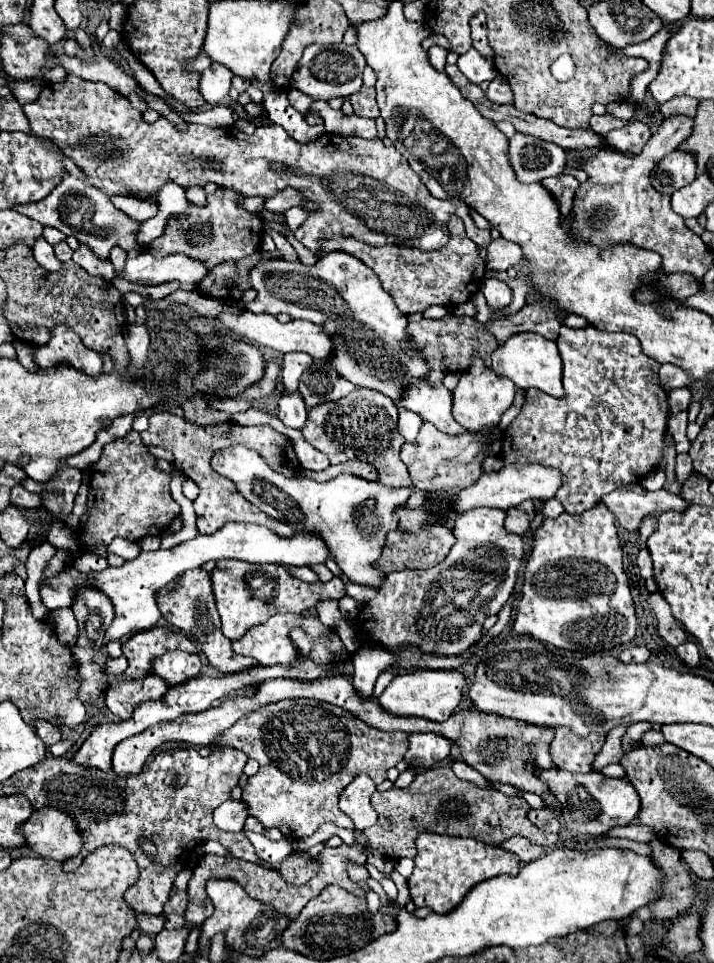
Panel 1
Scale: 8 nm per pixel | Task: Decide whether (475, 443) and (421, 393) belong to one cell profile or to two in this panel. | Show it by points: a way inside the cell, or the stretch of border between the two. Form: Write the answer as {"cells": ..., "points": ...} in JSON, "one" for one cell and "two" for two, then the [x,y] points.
{"cells":"two","points":[[424,422],[432,423],[435,427],[439,428],[439,431],[449,435],[462,435],[466,431]]}

